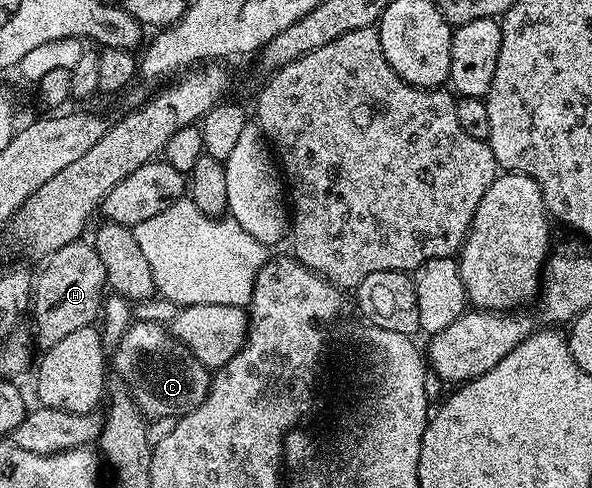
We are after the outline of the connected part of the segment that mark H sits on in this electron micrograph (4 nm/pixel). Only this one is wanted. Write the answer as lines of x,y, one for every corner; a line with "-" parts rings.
81,239
54,251
41,264
44,266
41,267
40,274
35,274
30,298
31,332
34,334
35,344
40,344
41,350
54,347
54,343
70,335
70,331
91,325
101,316
108,276
106,267
102,267
102,259
98,259
95,244
88,242
87,245
86,242
87,240

